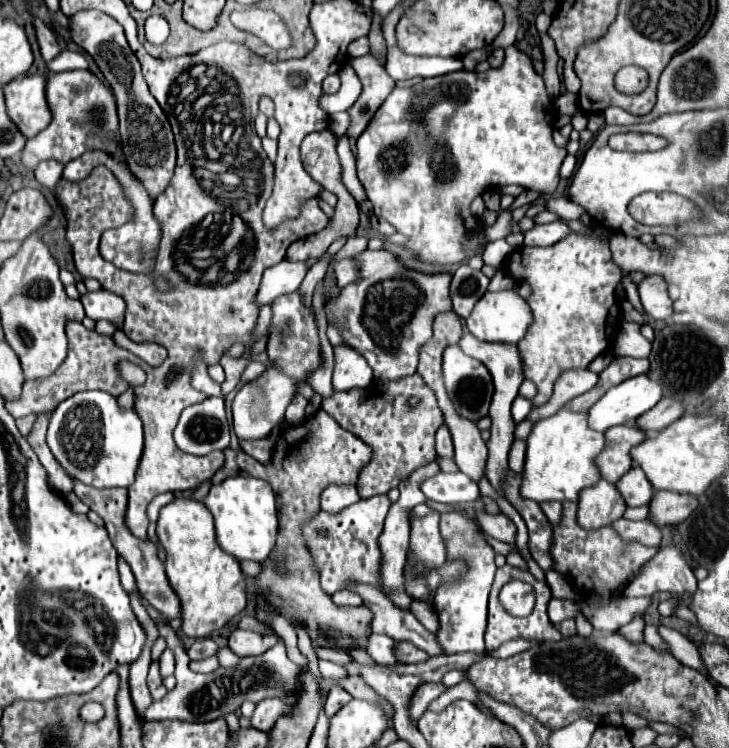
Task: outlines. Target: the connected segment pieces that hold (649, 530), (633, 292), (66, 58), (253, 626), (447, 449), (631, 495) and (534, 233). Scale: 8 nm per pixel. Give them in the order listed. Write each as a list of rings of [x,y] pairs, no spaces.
[[[620,518],[612,524],[624,540],[636,540],[644,546],[660,546],[662,532],[652,520],[626,520]]]
[[[625,272],[624,276],[622,276],[621,282],[625,287],[626,299],[636,308],[636,310],[645,314],[638,294],[637,284],[631,280],[628,272]]]
[[[64,50],[60,56],[56,56],[52,62],[48,62],[48,68],[52,72],[62,72],[62,70],[88,70],[88,62],[82,54]]]
[[[242,616],[236,626],[238,626],[238,628],[250,628],[250,630],[256,630],[256,632],[266,634],[266,626],[262,626],[262,622],[258,622],[258,620],[252,618],[252,616]]]
[[[440,426],[436,432],[436,452],[438,458],[452,458],[452,438],[446,426]]]
[[[632,466],[632,470],[624,474],[616,482],[616,486],[628,506],[646,506],[654,496],[654,488],[650,486],[646,474],[642,474],[642,468],[638,466]]]
[[[556,220],[550,224],[536,224],[532,230],[524,232],[524,244],[526,246],[552,246],[566,238],[570,234],[570,228],[566,222]]]

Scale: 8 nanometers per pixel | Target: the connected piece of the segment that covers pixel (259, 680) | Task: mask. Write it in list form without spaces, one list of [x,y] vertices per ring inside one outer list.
[[[158,626],[160,634],[166,638],[168,646],[176,654],[176,686],[162,698],[148,706],[144,720],[186,720],[186,722],[210,722],[220,718],[226,712],[234,712],[240,708],[242,702],[252,700],[260,702],[268,696],[276,696],[282,700],[288,700],[288,694],[294,692],[298,686],[298,672],[302,672],[300,666],[288,660],[286,646],[276,644],[268,652],[254,656],[254,658],[242,658],[238,666],[234,668],[218,668],[212,674],[196,674],[188,668],[188,654],[178,644],[178,638],[170,626]]]

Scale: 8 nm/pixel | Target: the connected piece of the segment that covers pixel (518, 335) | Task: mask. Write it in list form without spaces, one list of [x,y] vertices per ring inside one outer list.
[[[502,290],[502,292],[486,292],[482,300],[476,302],[472,314],[466,318],[468,330],[484,342],[500,342],[500,344],[516,344],[520,342],[528,328],[532,326],[534,318],[524,298],[520,298],[514,290]]]

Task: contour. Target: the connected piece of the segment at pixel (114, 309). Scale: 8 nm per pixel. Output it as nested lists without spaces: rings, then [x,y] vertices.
[[[98,290],[98,292],[86,292],[80,296],[86,316],[90,316],[92,320],[110,320],[114,322],[118,328],[122,326],[124,320],[124,300],[118,298],[116,294],[108,292],[108,290]]]

